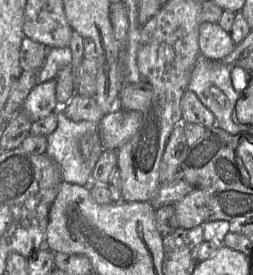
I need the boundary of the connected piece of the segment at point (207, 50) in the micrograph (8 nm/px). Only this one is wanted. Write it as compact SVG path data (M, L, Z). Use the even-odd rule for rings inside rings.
M202 22L199 26L200 55L212 60L222 60L228 56L236 44L230 32L217 23Z

